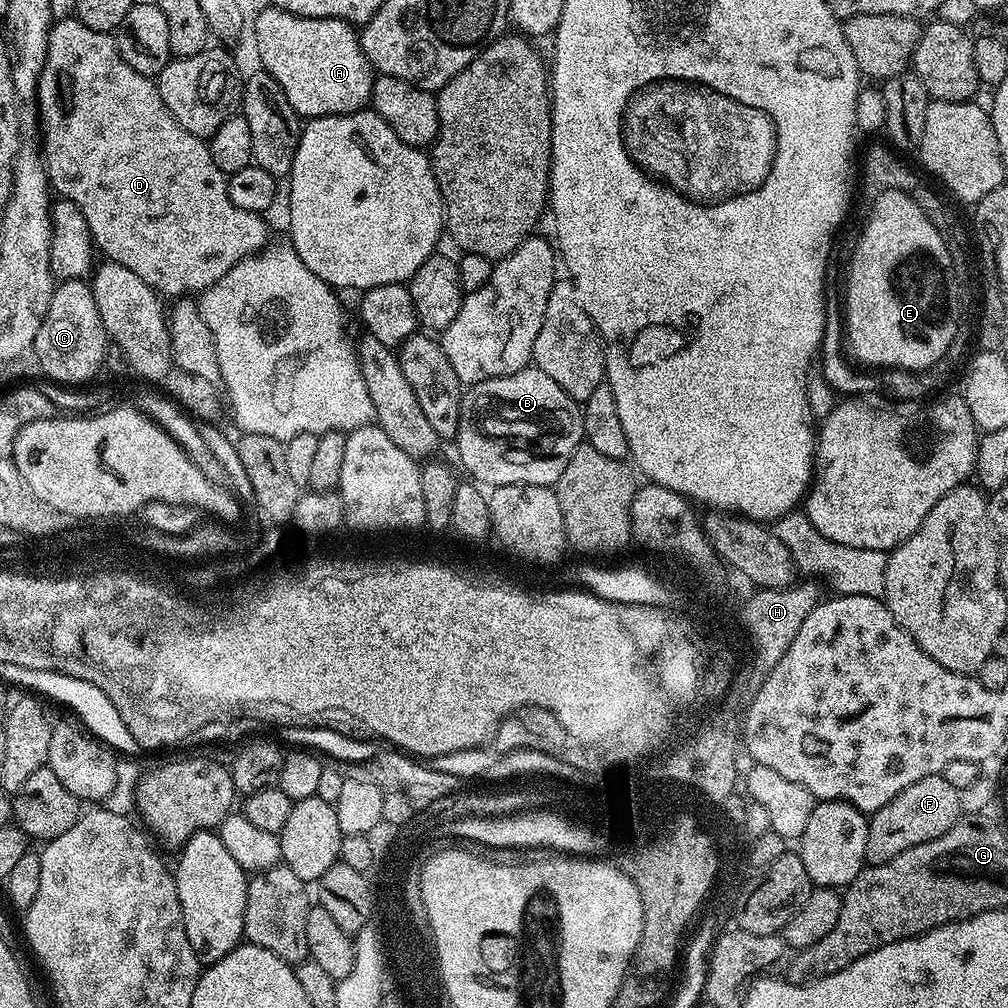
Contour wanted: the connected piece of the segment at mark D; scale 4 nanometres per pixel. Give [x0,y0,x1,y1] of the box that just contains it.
[34,18,269,298]

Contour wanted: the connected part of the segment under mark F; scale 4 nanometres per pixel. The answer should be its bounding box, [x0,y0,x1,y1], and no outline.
[865,775,961,864]

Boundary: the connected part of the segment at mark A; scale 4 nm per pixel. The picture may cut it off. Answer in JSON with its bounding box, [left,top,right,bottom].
[256,6,374,118]

